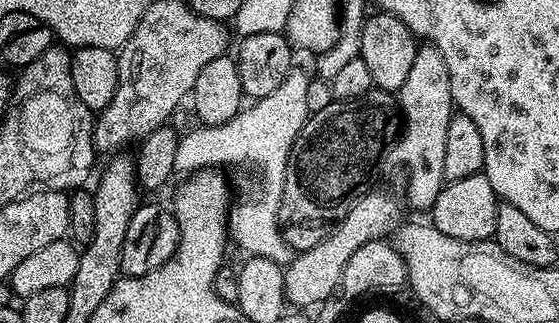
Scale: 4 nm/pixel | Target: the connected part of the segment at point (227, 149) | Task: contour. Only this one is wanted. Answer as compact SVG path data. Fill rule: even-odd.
M293 69L269 97L254 100L221 125L197 125L176 140L174 168L195 173L219 167L239 167L251 175L239 187L245 193L228 208L228 234L247 251L277 264L286 265L295 256L283 236L281 214L287 158L301 128L311 114L307 75Z

